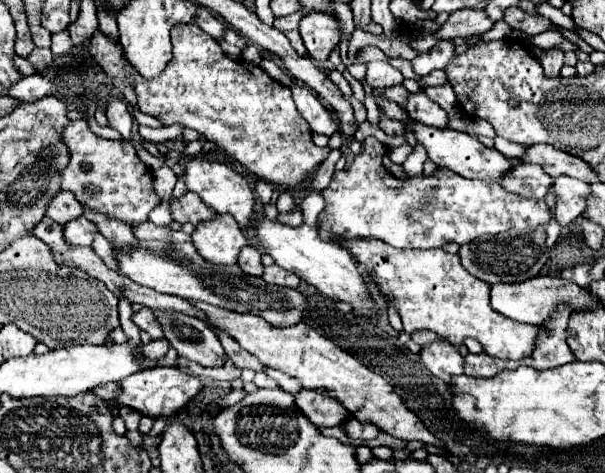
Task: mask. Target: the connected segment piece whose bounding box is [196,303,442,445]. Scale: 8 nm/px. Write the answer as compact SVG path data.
M196 303L210 319L212 325L226 331L232 339L240 343L250 355L254 355L260 363L274 367L290 377L296 377L302 383L302 389L318 389L332 397L336 397L348 413L352 413L358 421L372 421L382 431L390 433L396 439L406 441L424 441L430 445L442 445L424 423L404 405L402 397L394 391L394 387L368 369L358 357L338 347L332 339L320 335L306 323L298 323L294 327L272 327L260 315L252 313L234 313L220 307L208 307L208 303Z

